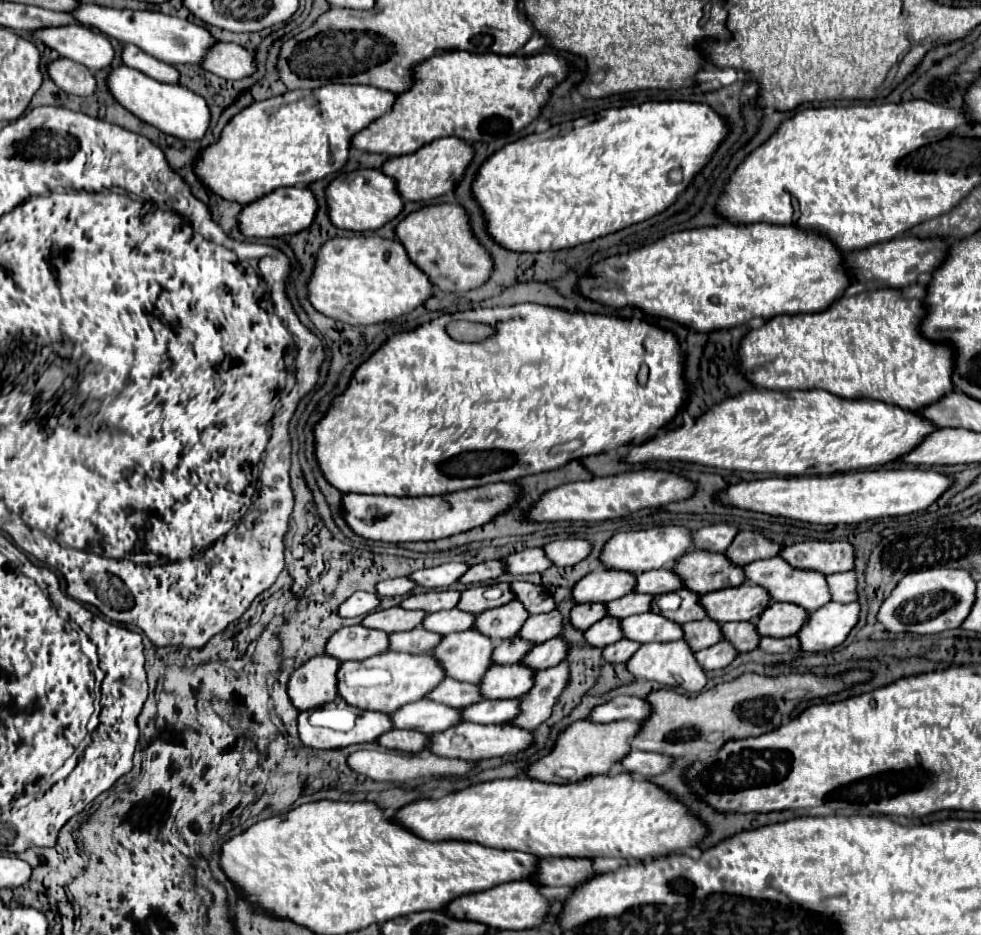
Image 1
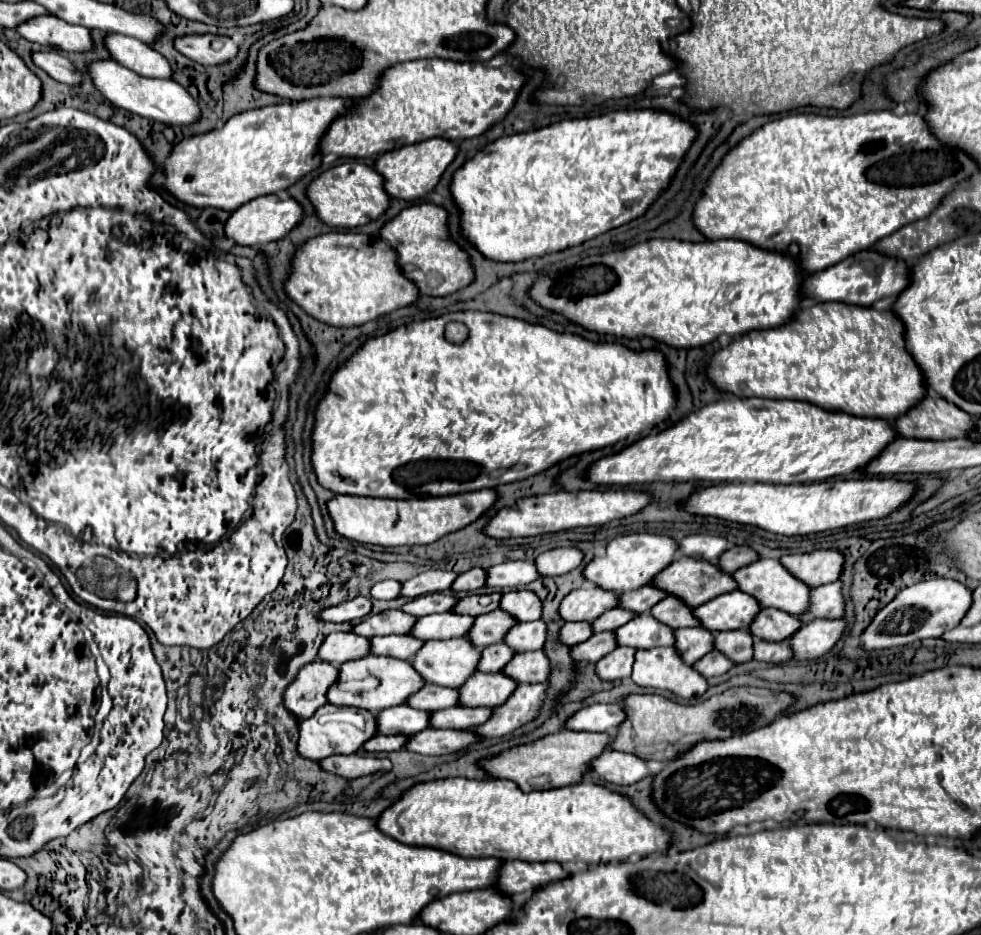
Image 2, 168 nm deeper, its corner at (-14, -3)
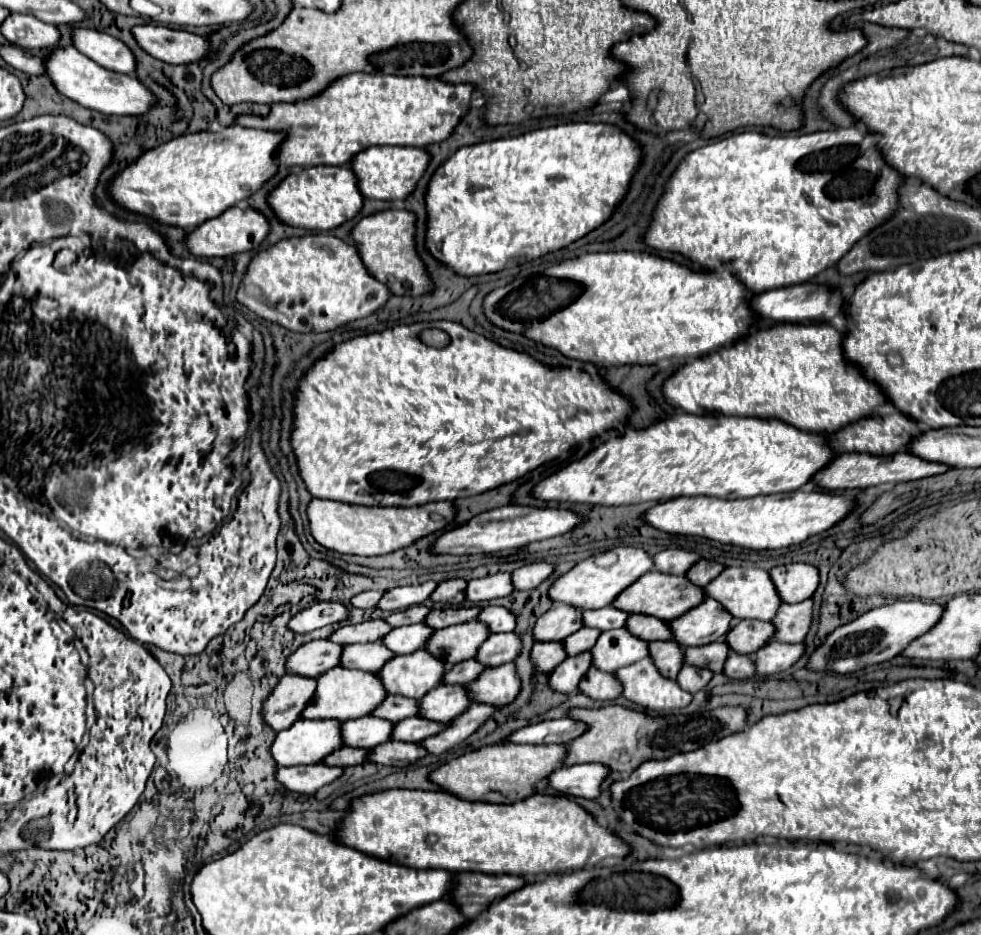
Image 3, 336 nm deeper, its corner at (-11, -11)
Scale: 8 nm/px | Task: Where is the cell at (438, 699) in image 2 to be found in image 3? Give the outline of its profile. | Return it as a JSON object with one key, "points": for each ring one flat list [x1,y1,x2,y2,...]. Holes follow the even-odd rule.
{"points":[[389,695,377,711,373,711,375,717,381,719,389,719,393,723,407,719,407,717,417,717,419,715,419,701,413,701,409,697,401,697,401,695]]}

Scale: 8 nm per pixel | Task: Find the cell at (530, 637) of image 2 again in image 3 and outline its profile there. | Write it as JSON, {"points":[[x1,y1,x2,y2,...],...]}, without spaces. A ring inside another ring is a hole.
{"points":[[493,633,479,649,477,659,489,667,515,661,521,655,521,639,517,633]]}

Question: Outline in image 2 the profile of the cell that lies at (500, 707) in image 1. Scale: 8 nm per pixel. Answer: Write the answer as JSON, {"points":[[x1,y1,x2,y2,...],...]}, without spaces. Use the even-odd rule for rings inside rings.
{"points":[[448,707,432,713,432,729,470,729,482,725,490,717,490,709,486,707]]}

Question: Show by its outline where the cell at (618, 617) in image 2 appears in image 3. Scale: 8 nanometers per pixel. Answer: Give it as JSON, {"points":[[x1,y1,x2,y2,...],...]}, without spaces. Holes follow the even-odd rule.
{"points":[[591,627,579,629,577,633,573,633,573,637,567,637,567,639,565,639,567,655,577,655,577,653,589,651,589,649,597,643,599,635,601,635,599,629,591,629]]}

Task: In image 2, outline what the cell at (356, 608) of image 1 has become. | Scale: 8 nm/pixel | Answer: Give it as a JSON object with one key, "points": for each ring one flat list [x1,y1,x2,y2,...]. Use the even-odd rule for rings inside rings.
{"points":[[356,597,356,599,350,599,350,601,342,601,338,605,326,607,316,617,320,621,332,621,332,623,354,621,354,619,366,617,370,613,370,607,372,607,372,601,368,597]]}

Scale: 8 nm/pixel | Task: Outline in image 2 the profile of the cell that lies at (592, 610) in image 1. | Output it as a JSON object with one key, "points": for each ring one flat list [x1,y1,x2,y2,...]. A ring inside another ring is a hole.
{"points":[[582,621,582,623,564,623,562,629,558,631,558,641,562,645,568,645,568,647,574,647,586,639,592,637,592,627,588,621]]}

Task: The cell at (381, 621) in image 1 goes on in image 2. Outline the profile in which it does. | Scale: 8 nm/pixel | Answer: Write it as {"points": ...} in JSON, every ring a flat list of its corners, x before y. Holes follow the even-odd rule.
{"points":[[390,609,390,611,382,611,378,615,366,617,364,621,360,621,358,625,352,627,352,633,362,635,362,637,374,637,374,635,392,635,392,633,408,633,414,625,416,617,398,611,398,609]]}

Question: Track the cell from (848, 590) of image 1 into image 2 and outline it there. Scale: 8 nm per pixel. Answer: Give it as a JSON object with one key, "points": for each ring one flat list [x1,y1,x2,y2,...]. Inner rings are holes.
{"points":[[834,581,812,589,812,601,808,601,808,613,800,613,802,625,814,619,840,619,844,615,842,583]]}

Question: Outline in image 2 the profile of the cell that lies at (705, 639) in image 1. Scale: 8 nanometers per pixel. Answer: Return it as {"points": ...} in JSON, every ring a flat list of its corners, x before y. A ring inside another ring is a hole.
{"points":[[692,627,692,629,676,629,676,653,684,657,686,665,696,663,700,657,704,657,708,651,714,649,712,645,714,635,706,631,704,627]]}

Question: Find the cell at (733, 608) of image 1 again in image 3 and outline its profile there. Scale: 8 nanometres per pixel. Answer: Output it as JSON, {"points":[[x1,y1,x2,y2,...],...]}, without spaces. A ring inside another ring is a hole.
{"points":[[707,599,697,609,685,613,681,619,669,623,673,629,673,639,681,641,685,647,709,645,713,641,723,641,733,627,733,615,723,609,715,599]]}

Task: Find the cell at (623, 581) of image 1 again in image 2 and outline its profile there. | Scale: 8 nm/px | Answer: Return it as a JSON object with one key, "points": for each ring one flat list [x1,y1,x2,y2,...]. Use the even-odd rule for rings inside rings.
{"points":[[584,585,568,593,558,611,564,621,594,621,604,611,616,607,616,599,616,593,604,591,596,585]]}

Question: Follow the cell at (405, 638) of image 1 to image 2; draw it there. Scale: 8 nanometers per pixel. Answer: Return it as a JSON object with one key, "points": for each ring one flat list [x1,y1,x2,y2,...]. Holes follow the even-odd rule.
{"points":[[392,635,392,637,370,637,370,653,372,655,386,655,396,659,410,661,414,653,424,645,412,635]]}

